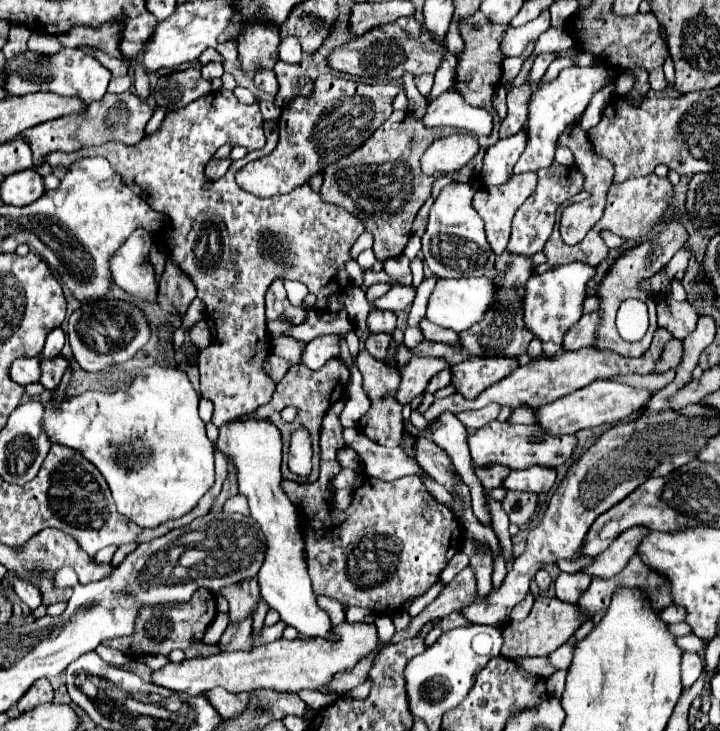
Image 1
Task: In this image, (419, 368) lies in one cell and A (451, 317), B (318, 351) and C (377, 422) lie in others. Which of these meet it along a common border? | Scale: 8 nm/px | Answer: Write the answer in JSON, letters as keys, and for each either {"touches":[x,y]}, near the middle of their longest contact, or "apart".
{"A":"apart","B":"apart","C":{"touches":[397,389]}}

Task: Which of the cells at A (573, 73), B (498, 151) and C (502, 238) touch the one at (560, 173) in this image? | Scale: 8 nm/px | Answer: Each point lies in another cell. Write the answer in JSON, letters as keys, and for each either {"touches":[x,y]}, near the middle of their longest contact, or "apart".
{"A":{"touches":[545,167]},"B":"apart","C":{"touches":[517,209]}}

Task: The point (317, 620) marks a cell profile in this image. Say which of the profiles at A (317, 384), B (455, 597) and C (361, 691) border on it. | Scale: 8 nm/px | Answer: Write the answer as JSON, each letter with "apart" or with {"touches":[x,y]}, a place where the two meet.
{"A":{"touches":[262,420]},"B":"apart","C":"apart"}

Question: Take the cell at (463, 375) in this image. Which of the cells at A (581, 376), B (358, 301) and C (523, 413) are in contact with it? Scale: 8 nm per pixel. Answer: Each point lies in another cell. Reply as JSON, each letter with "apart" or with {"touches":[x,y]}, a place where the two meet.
{"A":{"touches":[495,382]},"B":"apart","C":"apart"}

